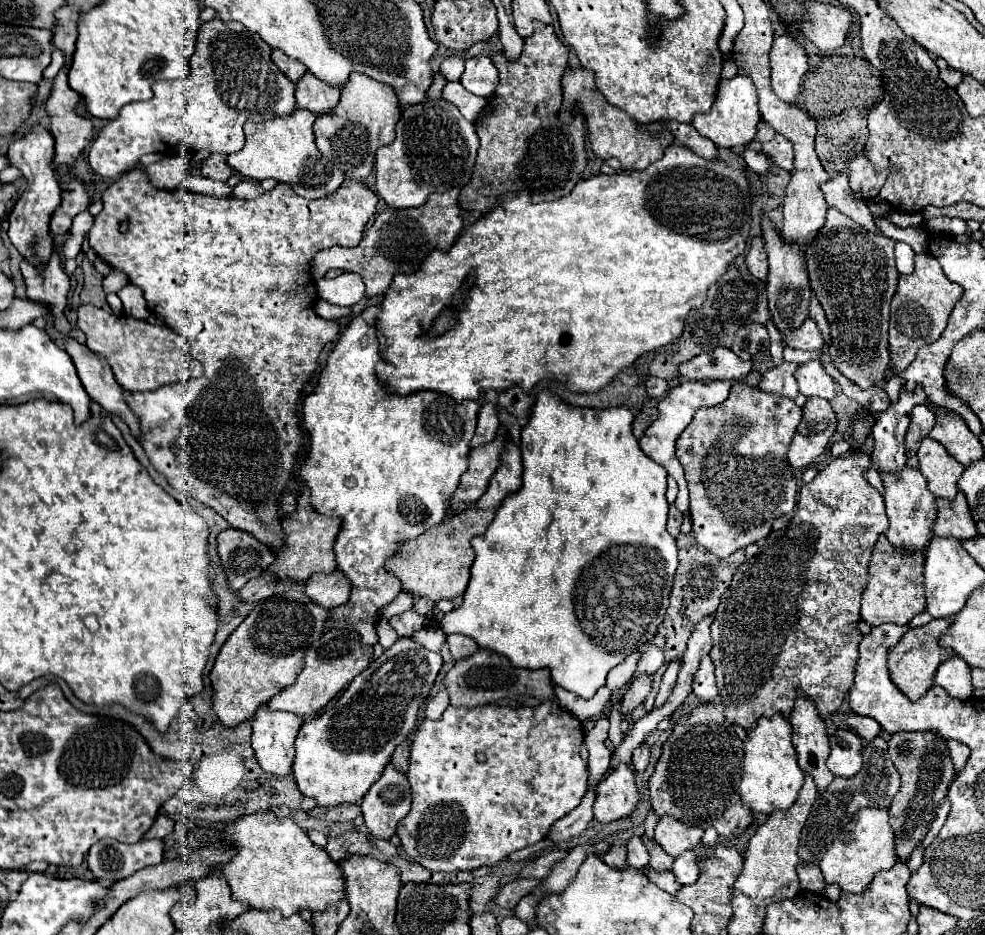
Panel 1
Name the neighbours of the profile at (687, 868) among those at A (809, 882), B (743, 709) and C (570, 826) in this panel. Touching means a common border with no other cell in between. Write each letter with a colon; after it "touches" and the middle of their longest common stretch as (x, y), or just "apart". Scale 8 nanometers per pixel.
A: apart
B: apart
C: apart

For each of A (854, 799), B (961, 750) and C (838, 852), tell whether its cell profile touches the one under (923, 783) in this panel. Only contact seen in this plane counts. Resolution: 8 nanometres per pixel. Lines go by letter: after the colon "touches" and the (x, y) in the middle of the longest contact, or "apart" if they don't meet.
A: touches (896, 771)
B: touches (950, 758)
C: touches (893, 834)

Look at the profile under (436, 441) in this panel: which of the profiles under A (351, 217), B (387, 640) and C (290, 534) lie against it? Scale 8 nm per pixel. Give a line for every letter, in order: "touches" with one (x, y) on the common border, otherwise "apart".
A: touches (300, 416)
B: touches (376, 630)
C: touches (326, 515)

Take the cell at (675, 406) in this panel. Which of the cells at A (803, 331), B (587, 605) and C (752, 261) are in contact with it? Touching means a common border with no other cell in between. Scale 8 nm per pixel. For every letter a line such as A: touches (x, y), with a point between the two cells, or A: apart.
A: apart
B: touches (652, 459)
C: apart

